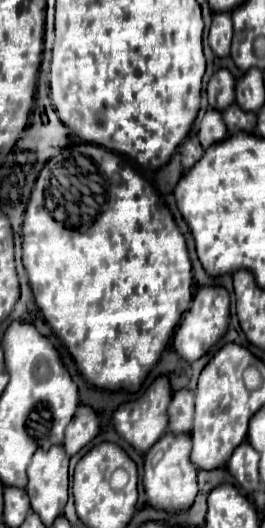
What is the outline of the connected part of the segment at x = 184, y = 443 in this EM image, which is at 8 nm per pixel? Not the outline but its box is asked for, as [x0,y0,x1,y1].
[144,432,198,510]

